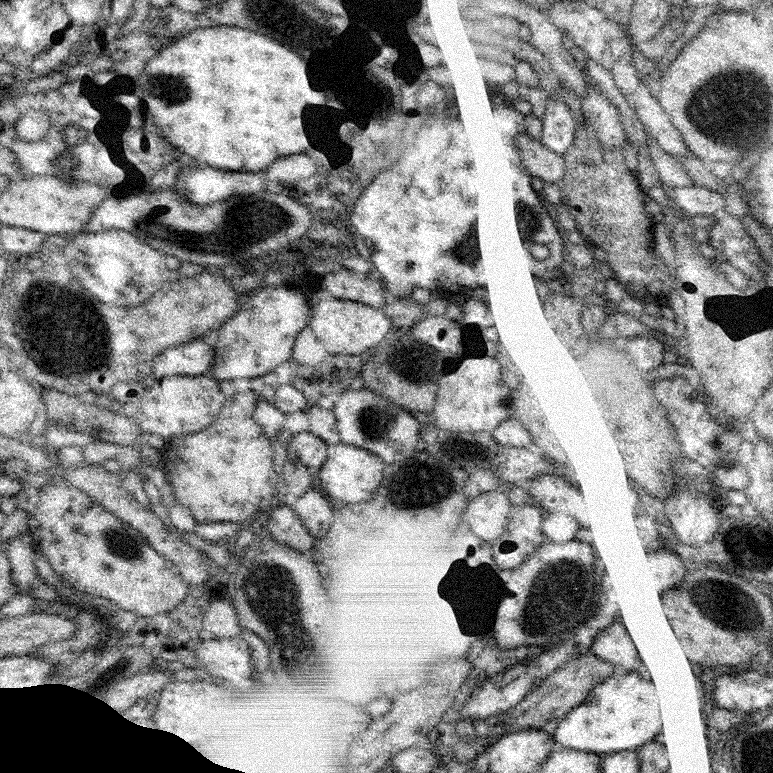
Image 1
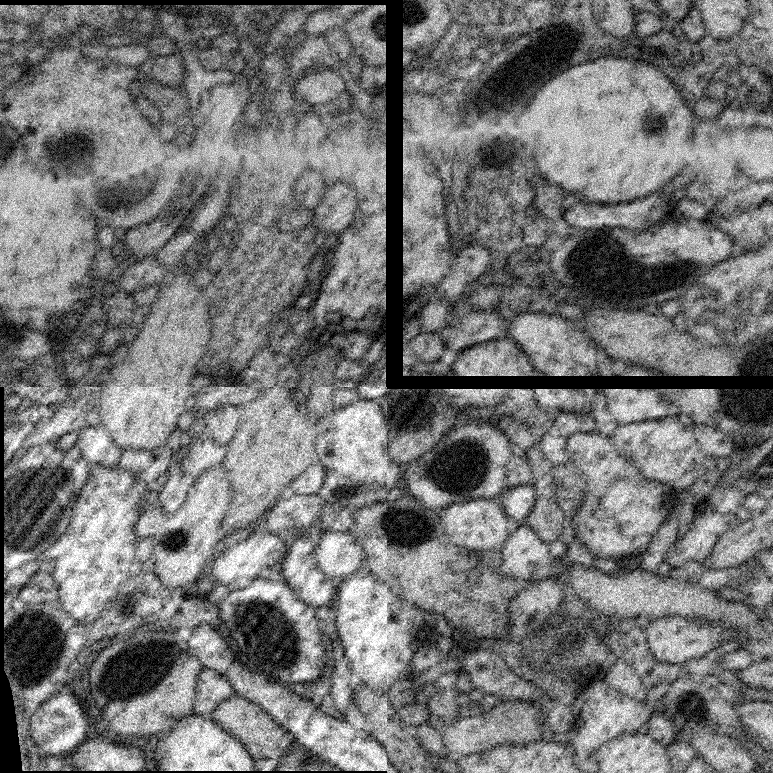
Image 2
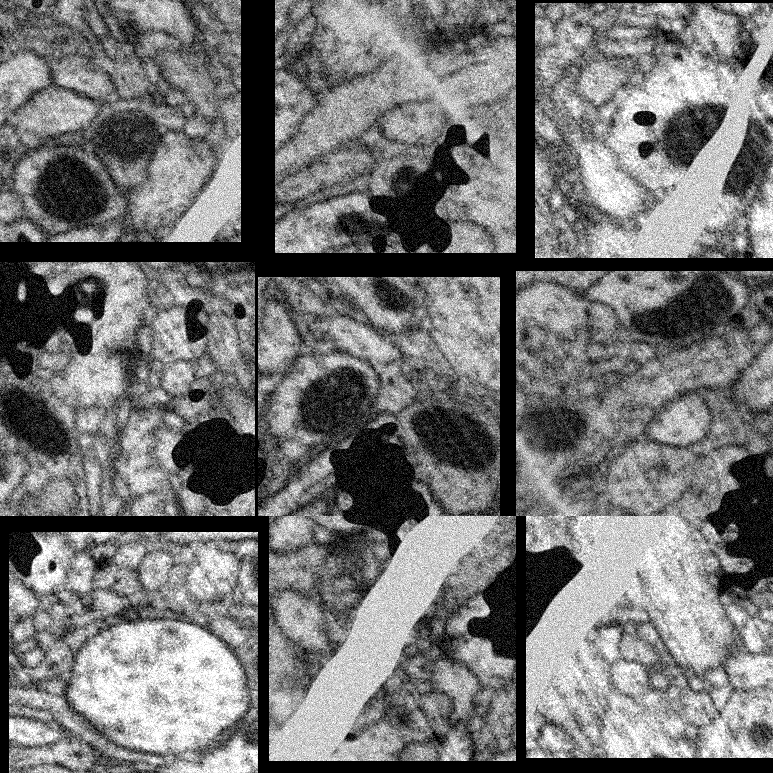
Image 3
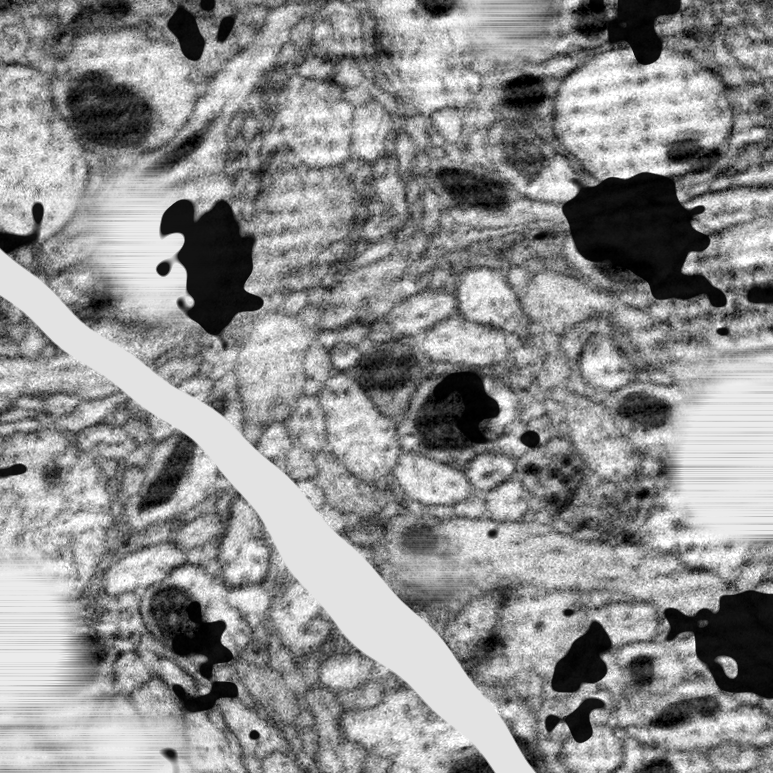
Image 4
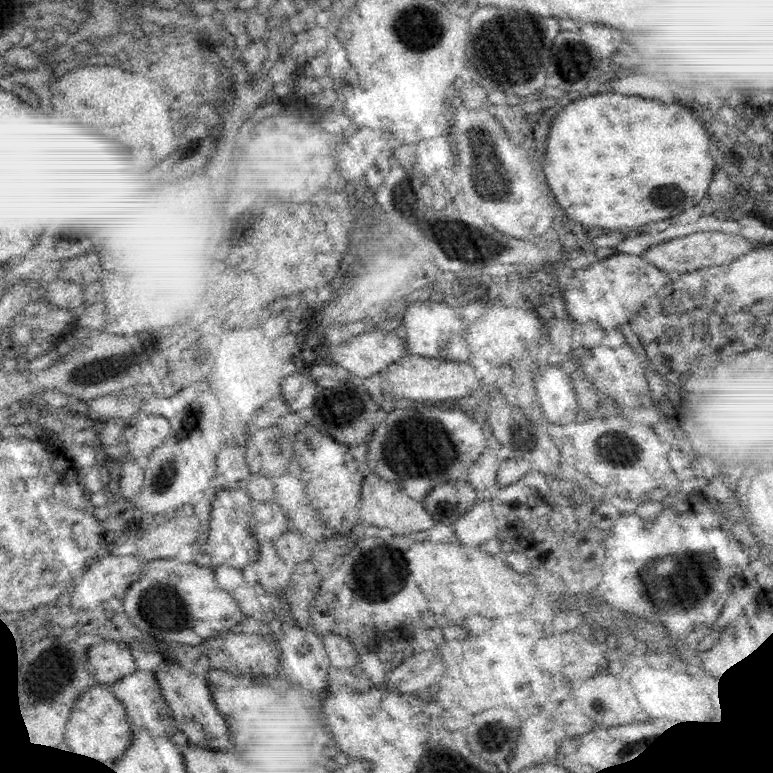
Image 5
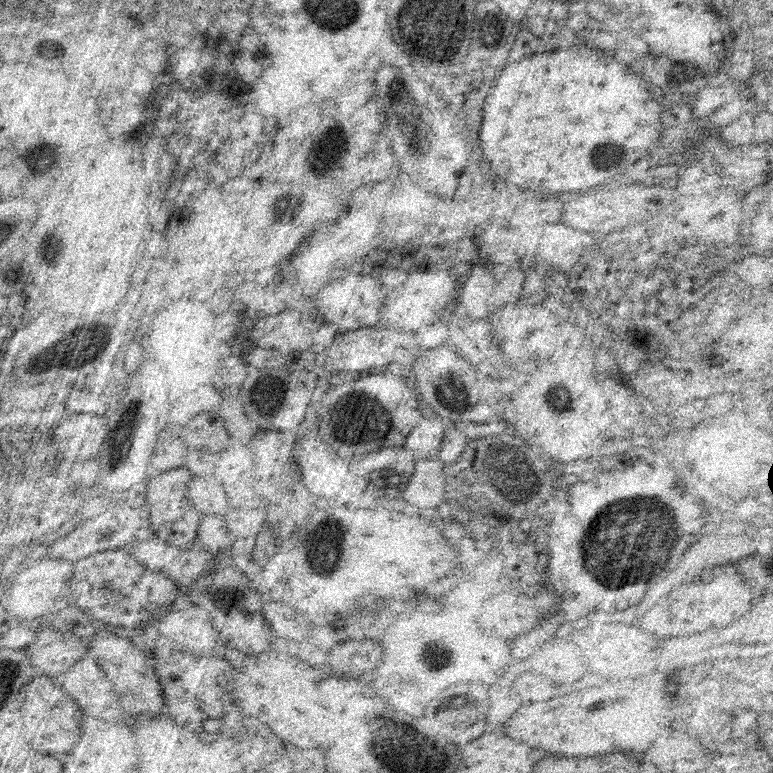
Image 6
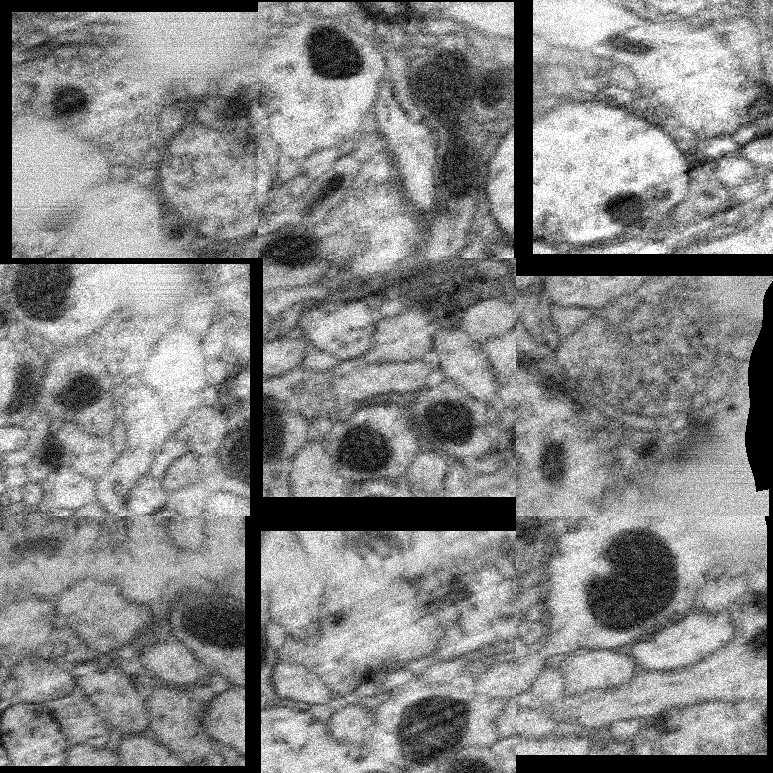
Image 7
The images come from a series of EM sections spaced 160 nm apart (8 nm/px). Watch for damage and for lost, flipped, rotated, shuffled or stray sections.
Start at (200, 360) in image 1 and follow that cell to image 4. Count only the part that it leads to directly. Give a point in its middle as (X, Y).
(605, 367)

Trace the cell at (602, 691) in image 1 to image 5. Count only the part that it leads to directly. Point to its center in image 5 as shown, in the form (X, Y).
(99, 730)

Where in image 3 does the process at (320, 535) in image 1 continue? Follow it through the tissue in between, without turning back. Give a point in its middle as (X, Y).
(290, 530)

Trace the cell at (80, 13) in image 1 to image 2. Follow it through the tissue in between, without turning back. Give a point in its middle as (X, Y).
(724, 6)

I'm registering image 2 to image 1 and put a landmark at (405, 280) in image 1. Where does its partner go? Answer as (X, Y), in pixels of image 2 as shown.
(442, 320)

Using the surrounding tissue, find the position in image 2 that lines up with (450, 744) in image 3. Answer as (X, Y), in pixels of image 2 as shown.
(424, 731)

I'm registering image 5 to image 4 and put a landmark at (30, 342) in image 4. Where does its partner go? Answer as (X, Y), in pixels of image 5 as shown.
(24, 344)

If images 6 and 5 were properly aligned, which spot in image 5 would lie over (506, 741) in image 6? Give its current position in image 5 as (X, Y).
(543, 771)

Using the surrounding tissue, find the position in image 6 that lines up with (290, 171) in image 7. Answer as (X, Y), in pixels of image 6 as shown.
(289, 124)

